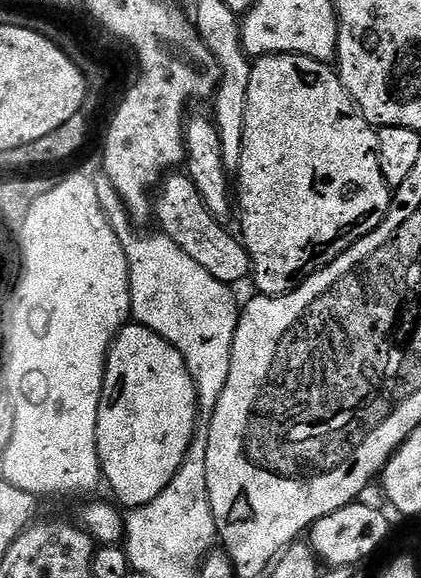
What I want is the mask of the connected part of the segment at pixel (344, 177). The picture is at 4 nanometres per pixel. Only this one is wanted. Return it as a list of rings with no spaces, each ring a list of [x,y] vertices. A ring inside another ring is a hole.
[[[265,55],[256,58],[251,65],[251,80],[249,81],[249,93],[247,94],[247,104],[245,105],[245,137],[243,138],[243,148],[241,149],[241,161],[239,162],[239,169],[237,172],[239,178],[239,187],[237,183],[237,219],[239,215],[239,227],[243,230],[241,234],[241,242],[246,247],[249,257],[251,258],[251,274],[249,276],[250,282],[255,282],[255,291],[261,295],[286,295],[288,291],[298,287],[303,280],[307,279],[313,273],[317,273],[321,268],[327,267],[337,257],[341,257],[341,253],[345,253],[351,246],[356,243],[361,237],[365,237],[369,233],[373,233],[373,229],[377,229],[381,225],[381,221],[385,221],[387,211],[391,207],[391,200],[393,198],[392,188],[387,186],[385,177],[381,173],[381,165],[377,157],[377,130],[372,124],[367,122],[367,119],[359,112],[358,107],[355,106],[354,101],[351,100],[351,94],[343,87],[334,66],[322,63],[316,59],[310,59],[304,55]]]

